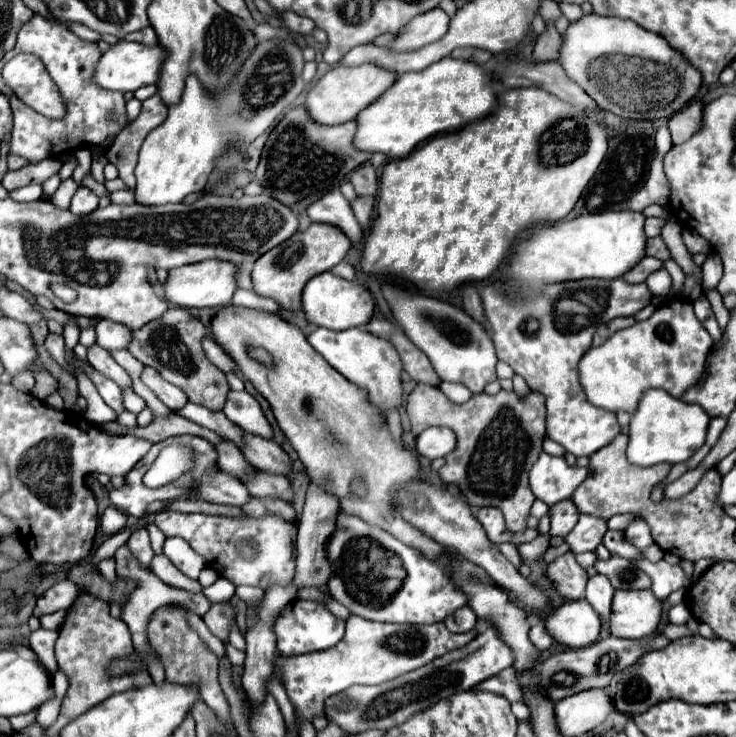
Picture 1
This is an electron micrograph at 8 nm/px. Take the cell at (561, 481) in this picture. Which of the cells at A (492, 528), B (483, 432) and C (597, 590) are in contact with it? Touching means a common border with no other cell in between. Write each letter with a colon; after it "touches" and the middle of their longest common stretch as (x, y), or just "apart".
A: apart
B: touches (528, 476)
C: apart

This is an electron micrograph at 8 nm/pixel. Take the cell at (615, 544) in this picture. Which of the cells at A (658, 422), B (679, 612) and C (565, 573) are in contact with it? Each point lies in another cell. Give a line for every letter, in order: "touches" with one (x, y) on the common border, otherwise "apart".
A: apart
B: apart
C: apart

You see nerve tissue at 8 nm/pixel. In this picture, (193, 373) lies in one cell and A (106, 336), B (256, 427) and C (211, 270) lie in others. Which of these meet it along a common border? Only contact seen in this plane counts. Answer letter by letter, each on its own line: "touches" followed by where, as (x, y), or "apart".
A: touches (129, 340)
B: touches (226, 400)
C: touches (179, 306)

